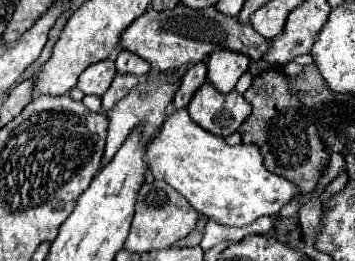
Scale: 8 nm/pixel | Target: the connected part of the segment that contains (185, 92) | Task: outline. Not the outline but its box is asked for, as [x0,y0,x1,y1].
[173,62,207,108]

